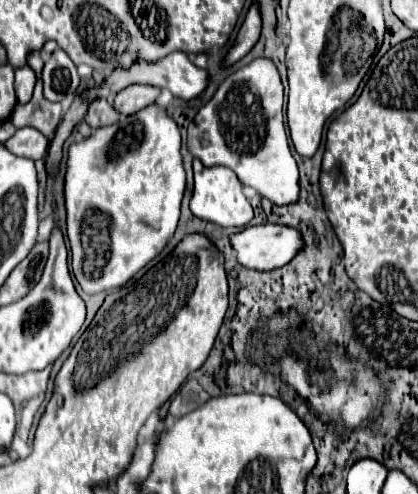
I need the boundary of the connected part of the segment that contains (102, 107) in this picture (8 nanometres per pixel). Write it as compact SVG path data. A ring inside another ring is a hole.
M95 100L95 104L89 104L89 112L85 116L85 122L91 128L99 128L99 126L107 126L107 124L115 124L119 118L117 110L105 100Z

